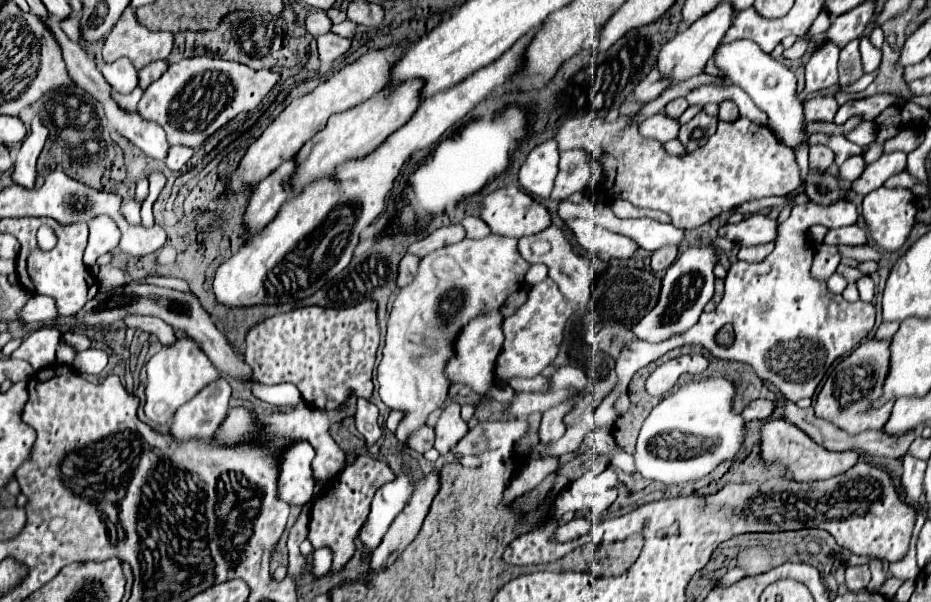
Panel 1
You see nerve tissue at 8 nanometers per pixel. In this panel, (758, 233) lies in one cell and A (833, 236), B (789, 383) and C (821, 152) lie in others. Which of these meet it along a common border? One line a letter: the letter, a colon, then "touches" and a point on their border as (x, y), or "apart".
A: apart
B: touches (777, 233)
C: apart

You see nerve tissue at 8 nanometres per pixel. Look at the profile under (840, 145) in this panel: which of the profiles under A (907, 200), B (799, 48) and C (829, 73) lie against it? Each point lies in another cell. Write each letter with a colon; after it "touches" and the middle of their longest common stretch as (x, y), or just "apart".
A: apart
B: apart
C: apart

